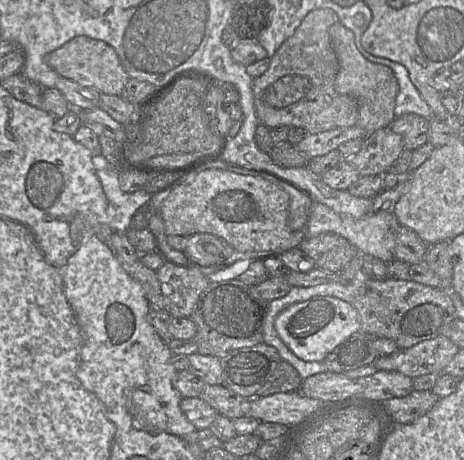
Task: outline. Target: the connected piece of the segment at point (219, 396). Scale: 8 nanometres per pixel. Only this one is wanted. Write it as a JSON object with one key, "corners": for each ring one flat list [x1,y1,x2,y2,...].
{"corners":[[223,384,206,385,199,397,213,407,219,415,231,420,246,416,251,406,251,399,233,393]]}

